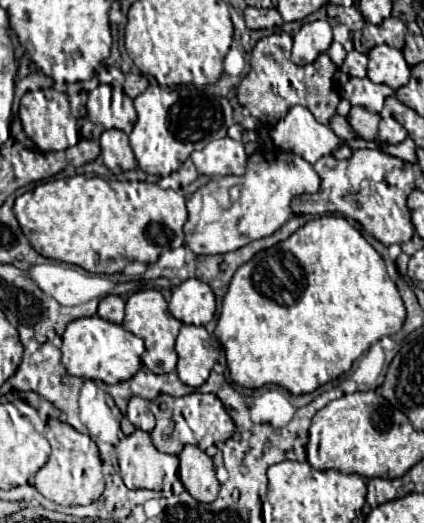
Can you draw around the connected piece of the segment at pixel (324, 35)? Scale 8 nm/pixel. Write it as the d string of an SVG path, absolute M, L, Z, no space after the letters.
M312 21L302 25L302 29L294 35L292 61L296 65L306 65L316 61L320 53L326 53L332 45L332 25L328 21Z

